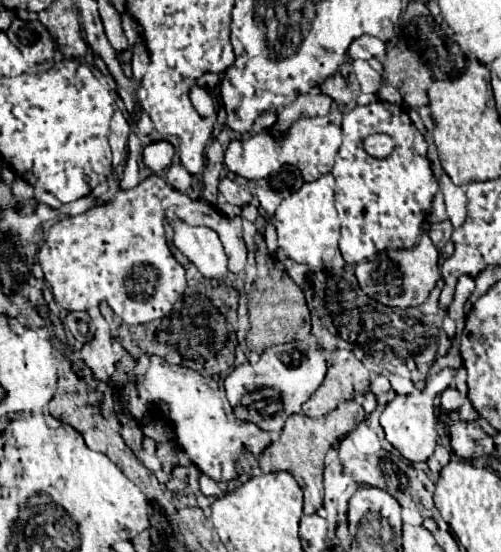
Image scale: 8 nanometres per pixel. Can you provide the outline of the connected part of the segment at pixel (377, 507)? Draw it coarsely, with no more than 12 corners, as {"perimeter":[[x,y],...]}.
{"perimeter":[[363,488],[351,510],[365,506],[391,526],[401,524],[399,504],[379,488]]}

